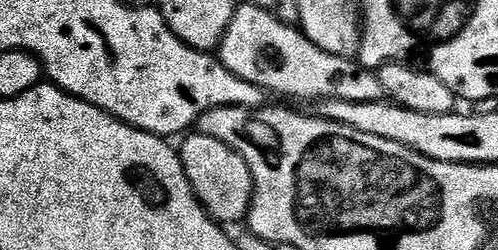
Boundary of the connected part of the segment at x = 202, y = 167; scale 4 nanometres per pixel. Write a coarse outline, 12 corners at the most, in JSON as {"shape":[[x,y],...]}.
{"shape":[[198,131],[178,146],[195,198],[242,222],[255,184],[245,159]]}

